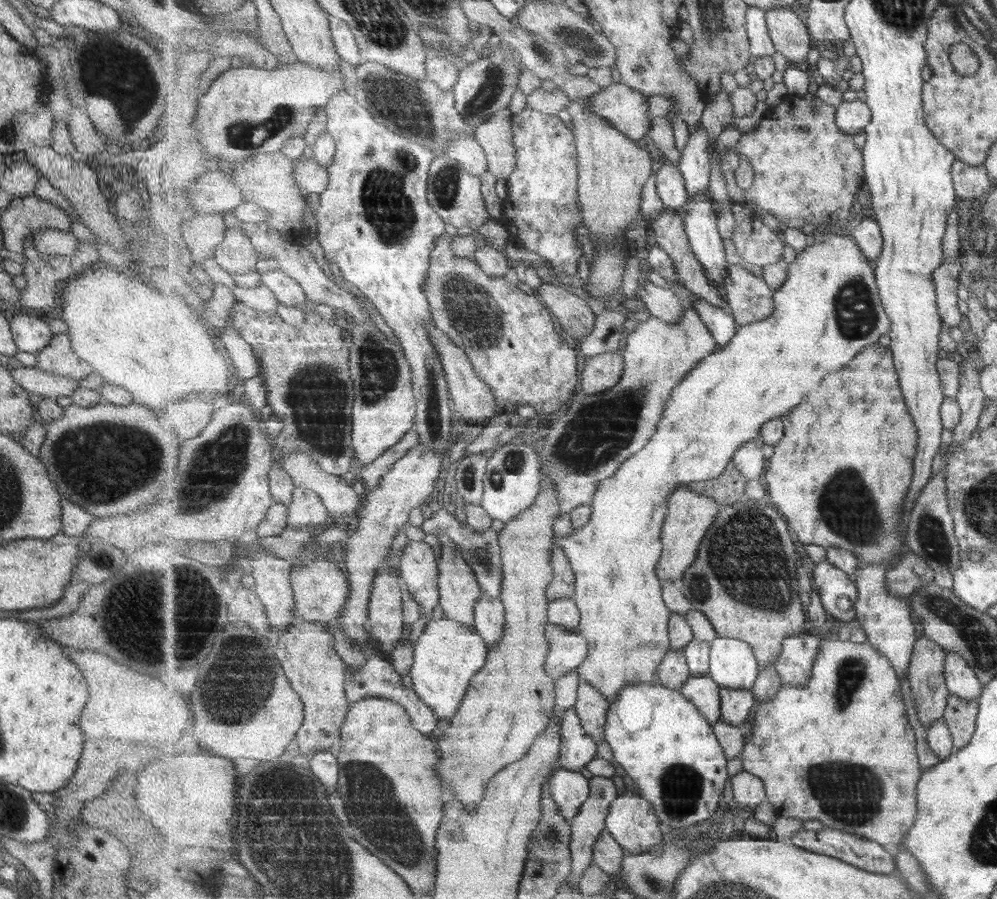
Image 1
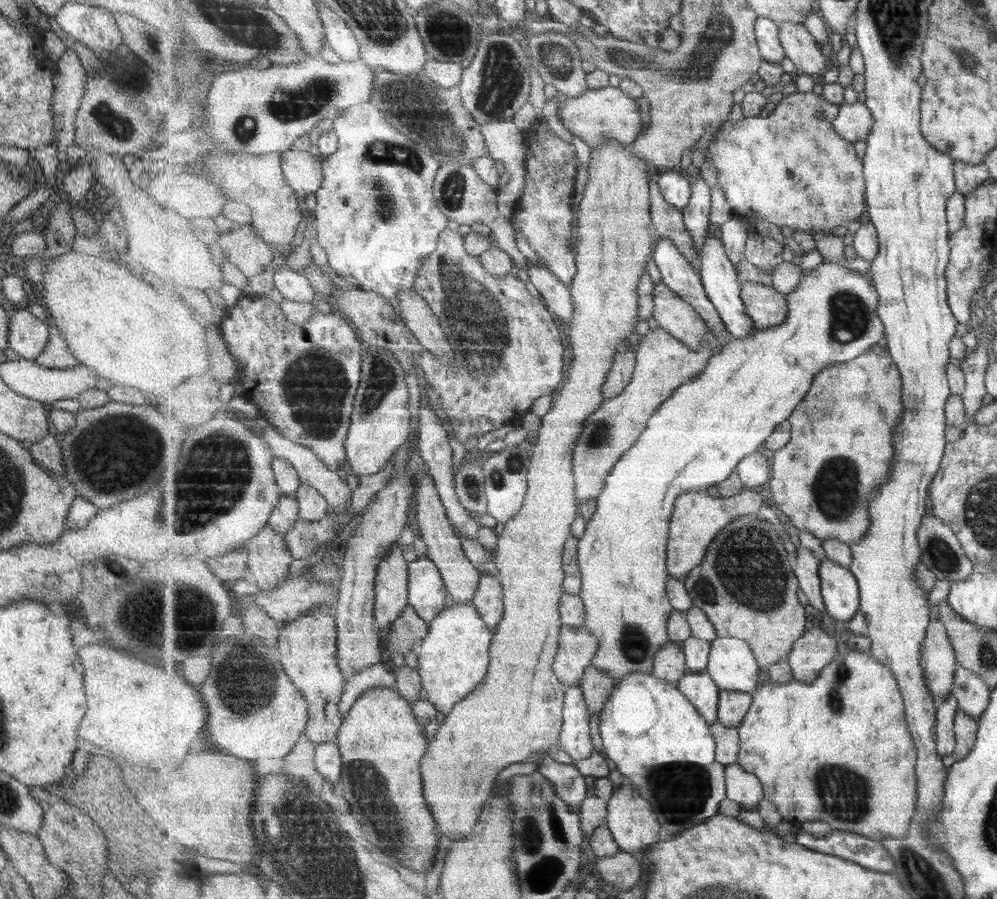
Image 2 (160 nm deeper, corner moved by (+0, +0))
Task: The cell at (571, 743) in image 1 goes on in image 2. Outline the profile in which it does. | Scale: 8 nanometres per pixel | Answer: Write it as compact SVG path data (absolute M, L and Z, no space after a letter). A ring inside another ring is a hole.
M566 686L563 710L563 728L560 736L561 749L573 760L583 760L594 754L587 708L586 694L579 686Z

